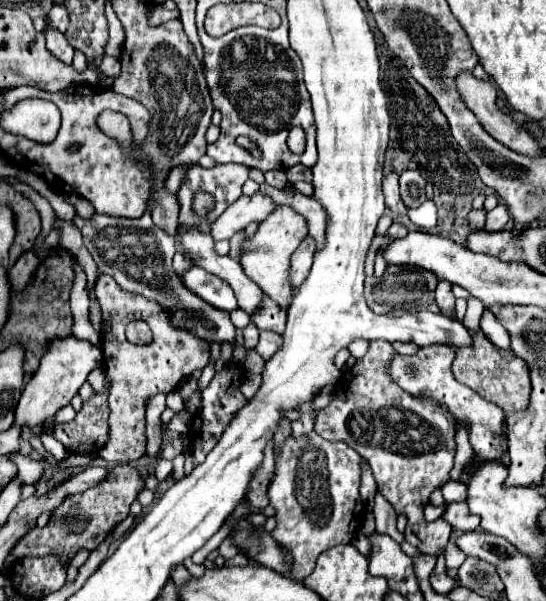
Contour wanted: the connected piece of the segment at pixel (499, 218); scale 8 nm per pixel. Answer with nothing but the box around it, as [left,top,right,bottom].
[486,204,508,231]

